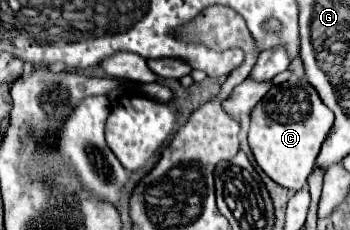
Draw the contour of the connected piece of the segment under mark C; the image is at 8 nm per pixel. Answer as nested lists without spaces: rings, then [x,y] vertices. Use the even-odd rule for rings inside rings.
[[[304,79],[272,87],[252,111],[248,145],[260,169],[278,185],[298,191],[314,169],[320,145],[334,123],[334,113],[322,103],[316,89]]]

